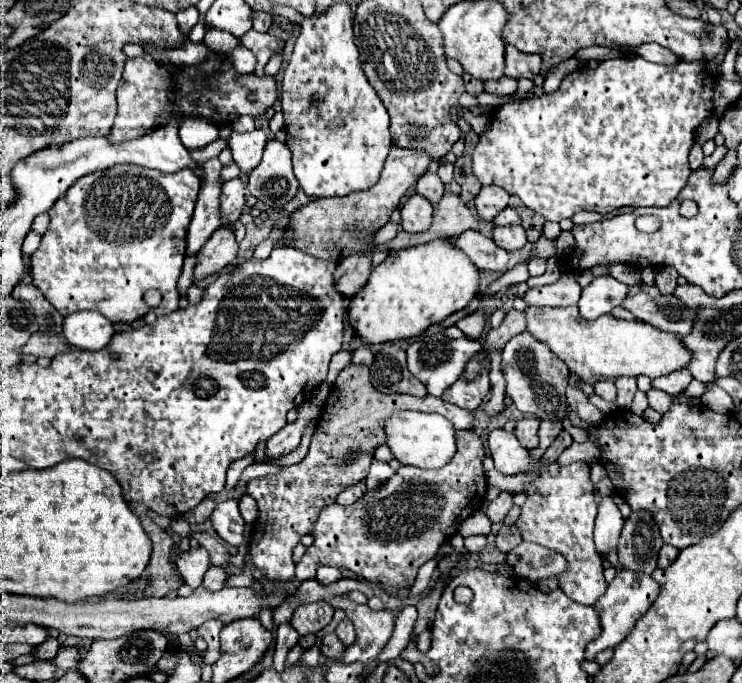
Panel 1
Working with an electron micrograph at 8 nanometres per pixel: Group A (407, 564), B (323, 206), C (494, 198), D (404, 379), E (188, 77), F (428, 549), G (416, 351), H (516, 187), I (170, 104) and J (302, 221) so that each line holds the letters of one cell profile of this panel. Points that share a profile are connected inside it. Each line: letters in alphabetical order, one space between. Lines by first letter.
A F
B J
C
D
E I
G
H

